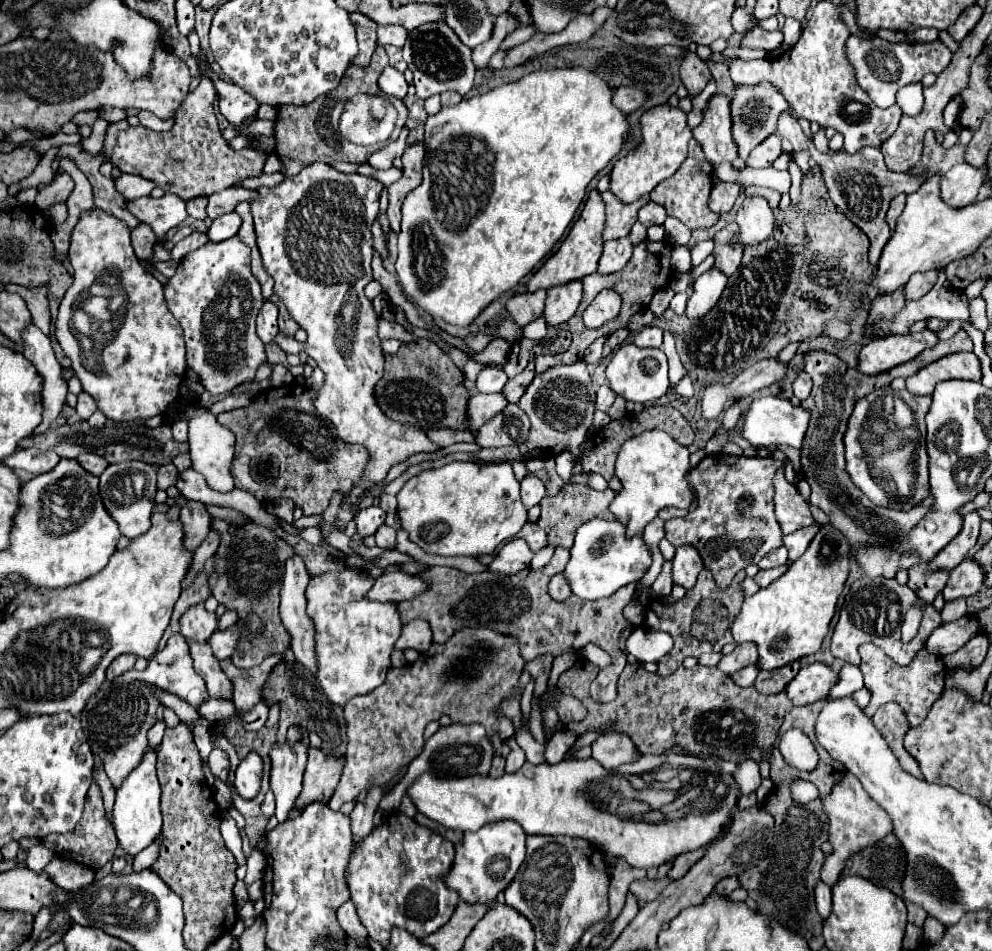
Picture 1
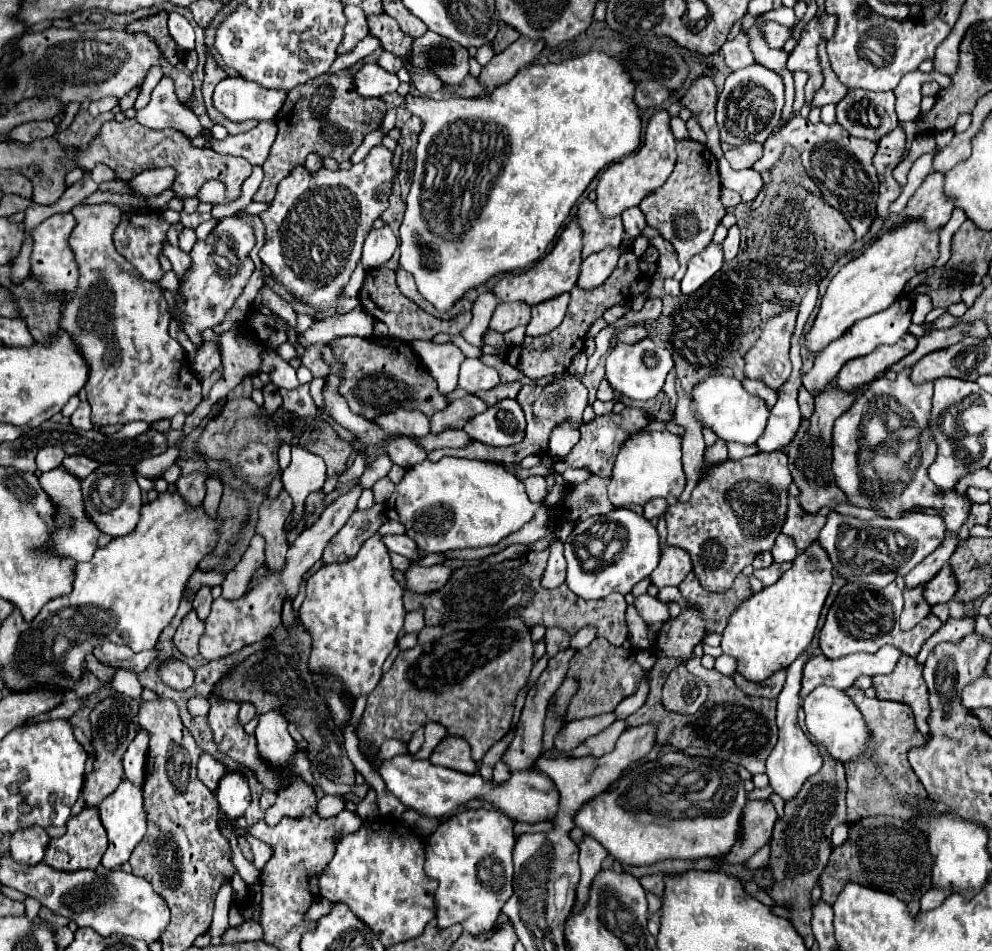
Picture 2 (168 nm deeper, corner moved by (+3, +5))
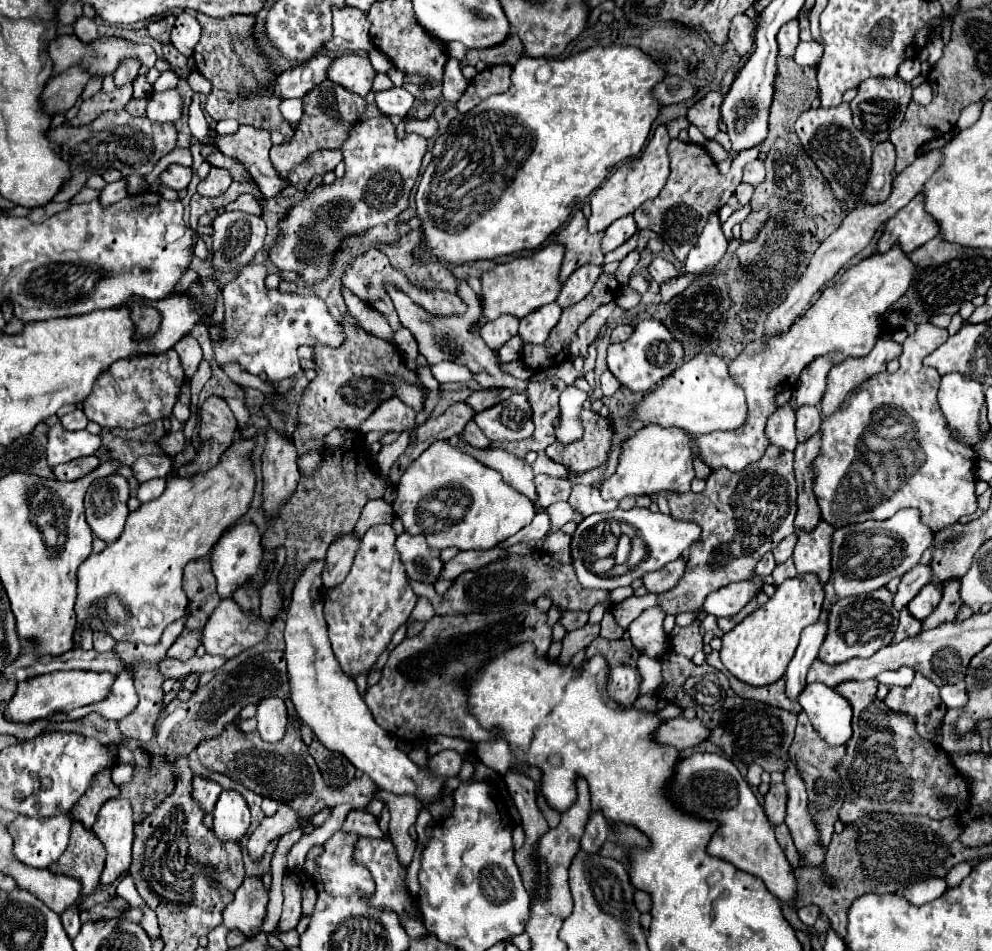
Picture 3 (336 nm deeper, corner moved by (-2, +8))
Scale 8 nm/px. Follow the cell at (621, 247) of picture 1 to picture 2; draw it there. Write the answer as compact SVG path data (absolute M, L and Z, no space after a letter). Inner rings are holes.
M612 246L598 254L590 254L582 262L582 274L578 278L578 286L582 286L582 288L600 286L616 268L620 254L622 254L620 248L612 248Z

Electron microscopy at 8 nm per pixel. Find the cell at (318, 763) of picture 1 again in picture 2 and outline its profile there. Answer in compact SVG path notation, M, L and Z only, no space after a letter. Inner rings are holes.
M294 778L294 782L288 788L278 792L276 804L266 810L266 822L274 826L280 822L282 816L290 816L290 818L310 816L316 814L316 806L318 806L318 798L314 788L302 778Z

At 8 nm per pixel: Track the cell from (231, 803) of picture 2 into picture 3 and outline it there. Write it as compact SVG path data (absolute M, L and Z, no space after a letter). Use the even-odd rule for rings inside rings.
M223 791L213 811L213 833L219 841L241 841L249 829L249 807L237 791Z

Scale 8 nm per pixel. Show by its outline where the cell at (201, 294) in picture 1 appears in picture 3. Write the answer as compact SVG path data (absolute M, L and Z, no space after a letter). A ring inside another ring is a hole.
M225 211L213 221L213 265L221 271L237 271L263 247L265 221L243 211Z

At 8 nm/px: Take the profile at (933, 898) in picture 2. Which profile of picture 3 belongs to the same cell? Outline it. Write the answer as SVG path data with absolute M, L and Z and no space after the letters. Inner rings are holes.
M959 863L959 865L955 865L949 873L947 873L947 885L949 887L955 887L955 885L959 885L963 879L965 879L965 875L967 873L971 873L971 865L969 863Z

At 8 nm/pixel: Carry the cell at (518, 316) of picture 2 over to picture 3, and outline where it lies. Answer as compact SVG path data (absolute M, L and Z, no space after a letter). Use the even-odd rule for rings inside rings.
M503 315L481 327L481 339L487 343L487 347L499 351L501 345L505 345L513 335L517 335L517 327L519 327L519 319L511 319L509 315Z

